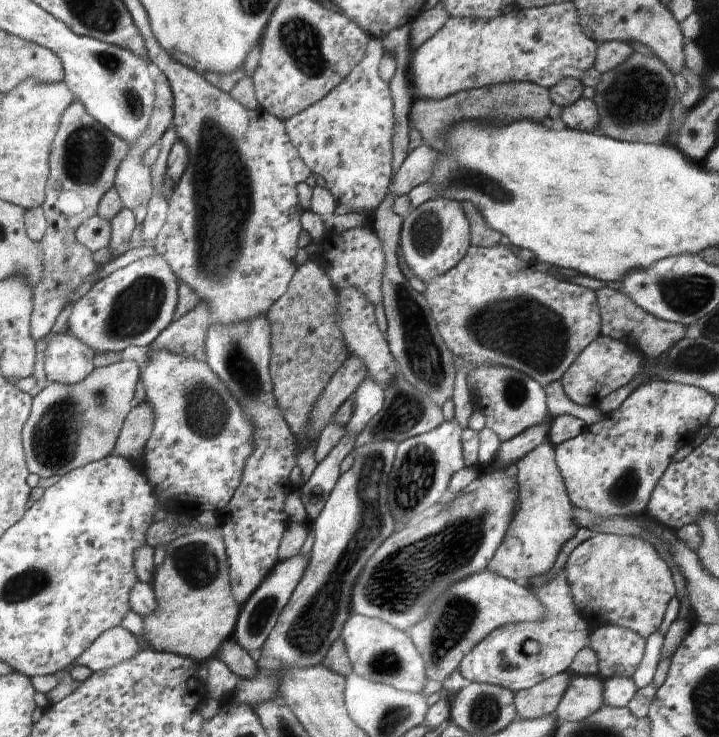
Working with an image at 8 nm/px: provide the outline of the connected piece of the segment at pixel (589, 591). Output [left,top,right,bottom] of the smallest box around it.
[563,533,677,640]

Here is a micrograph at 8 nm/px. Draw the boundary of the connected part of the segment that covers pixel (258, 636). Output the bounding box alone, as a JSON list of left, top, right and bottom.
[232,553,310,652]

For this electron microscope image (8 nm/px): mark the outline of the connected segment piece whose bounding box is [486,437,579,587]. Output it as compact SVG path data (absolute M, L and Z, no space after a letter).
M549 438L537 445L514 465L513 475L519 488L516 514L505 542L486 570L495 571L506 579L527 587L531 577L549 572L566 541L579 529L575 526L575 506L567 494L566 482L555 458L556 446Z

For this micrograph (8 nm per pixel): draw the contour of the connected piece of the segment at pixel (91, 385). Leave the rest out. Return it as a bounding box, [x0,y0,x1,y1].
[22,361,142,477]

